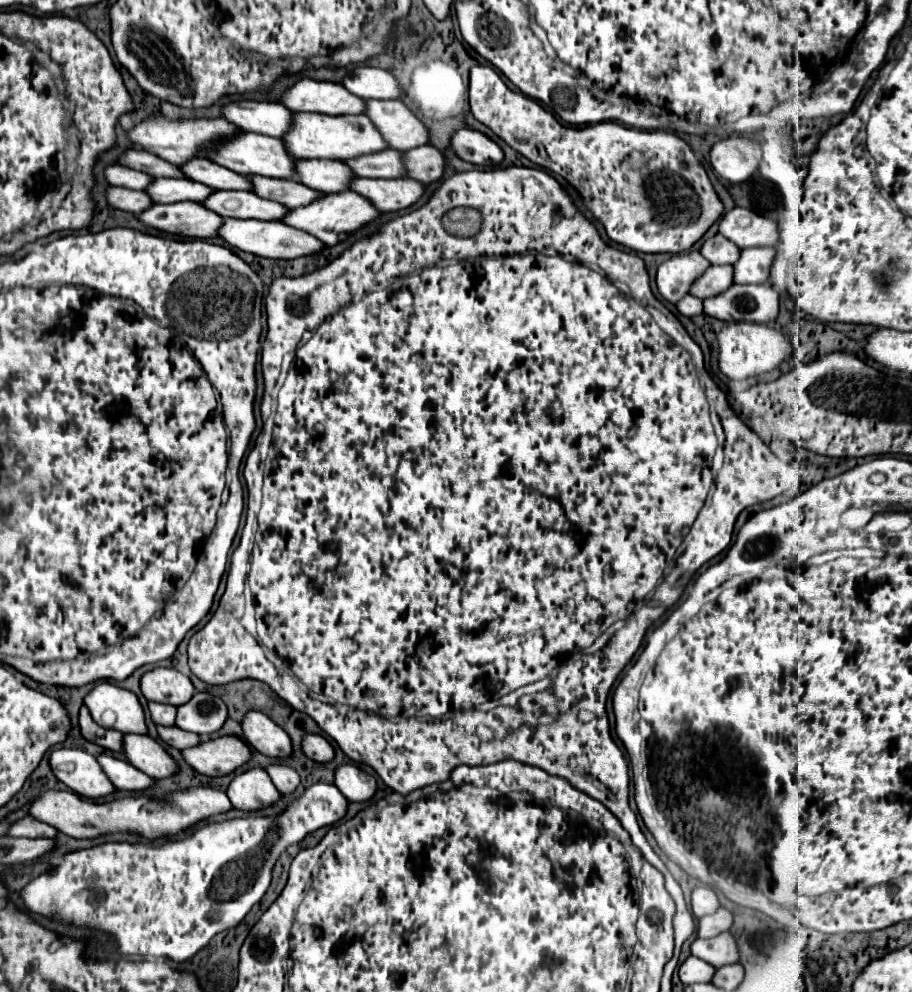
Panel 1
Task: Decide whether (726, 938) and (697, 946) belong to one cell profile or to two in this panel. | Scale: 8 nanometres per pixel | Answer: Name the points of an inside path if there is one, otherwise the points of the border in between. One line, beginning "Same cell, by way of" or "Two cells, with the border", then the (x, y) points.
Same cell, by way of (709, 954)

